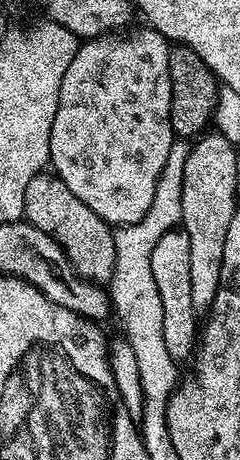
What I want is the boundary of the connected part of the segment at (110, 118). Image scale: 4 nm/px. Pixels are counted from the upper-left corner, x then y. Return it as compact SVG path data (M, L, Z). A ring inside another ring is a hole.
M150 26L142 27L132 27L122 34L97 36L80 43L77 54L73 54L73 62L69 62L69 70L65 70L65 79L61 81L61 98L57 106L57 118L53 118L53 130L49 138L50 171L58 176L61 182L69 188L74 198L79 198L85 206L89 206L89 209L93 210L94 214L97 214L99 218L103 219L110 226L136 224L141 222L141 218L145 218L149 206L153 206L153 194L155 193L161 170L169 158L171 148L177 142L175 129L171 127L169 54L171 53L172 45L156 28Z

